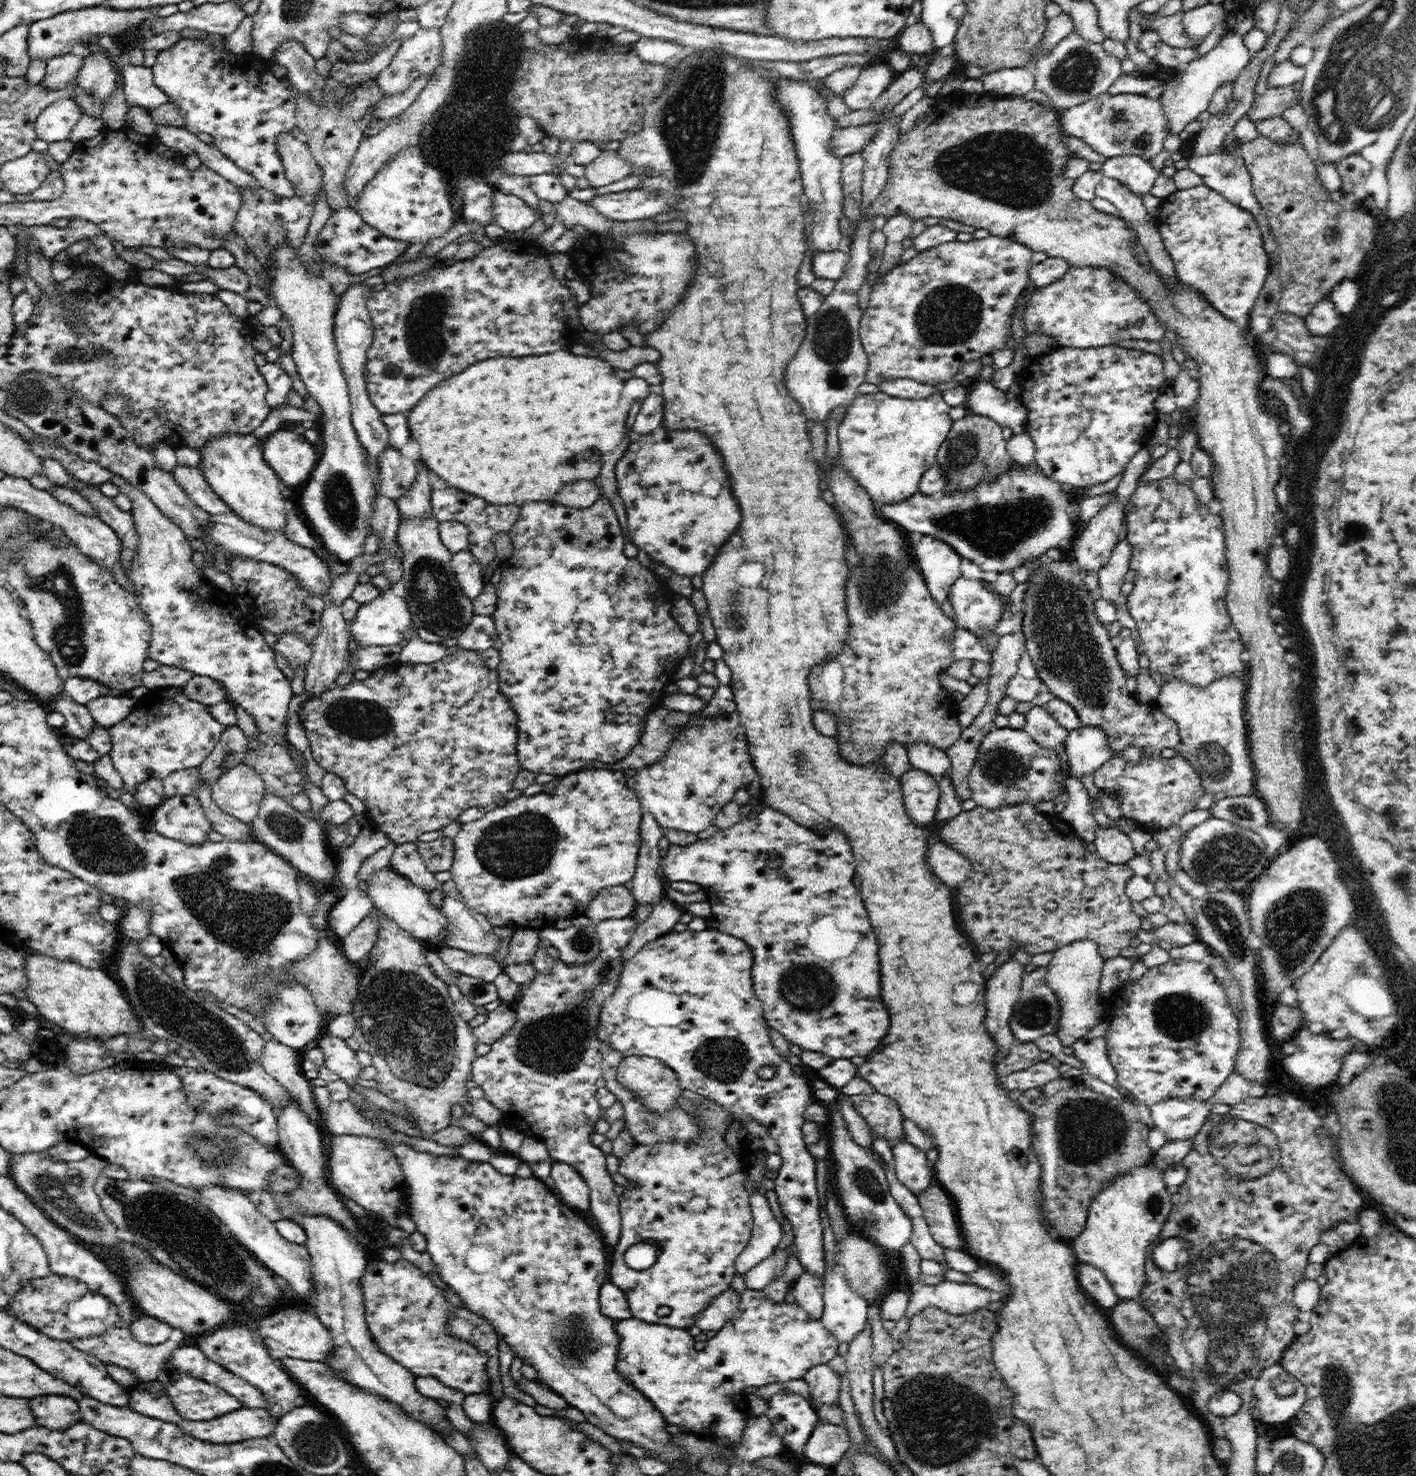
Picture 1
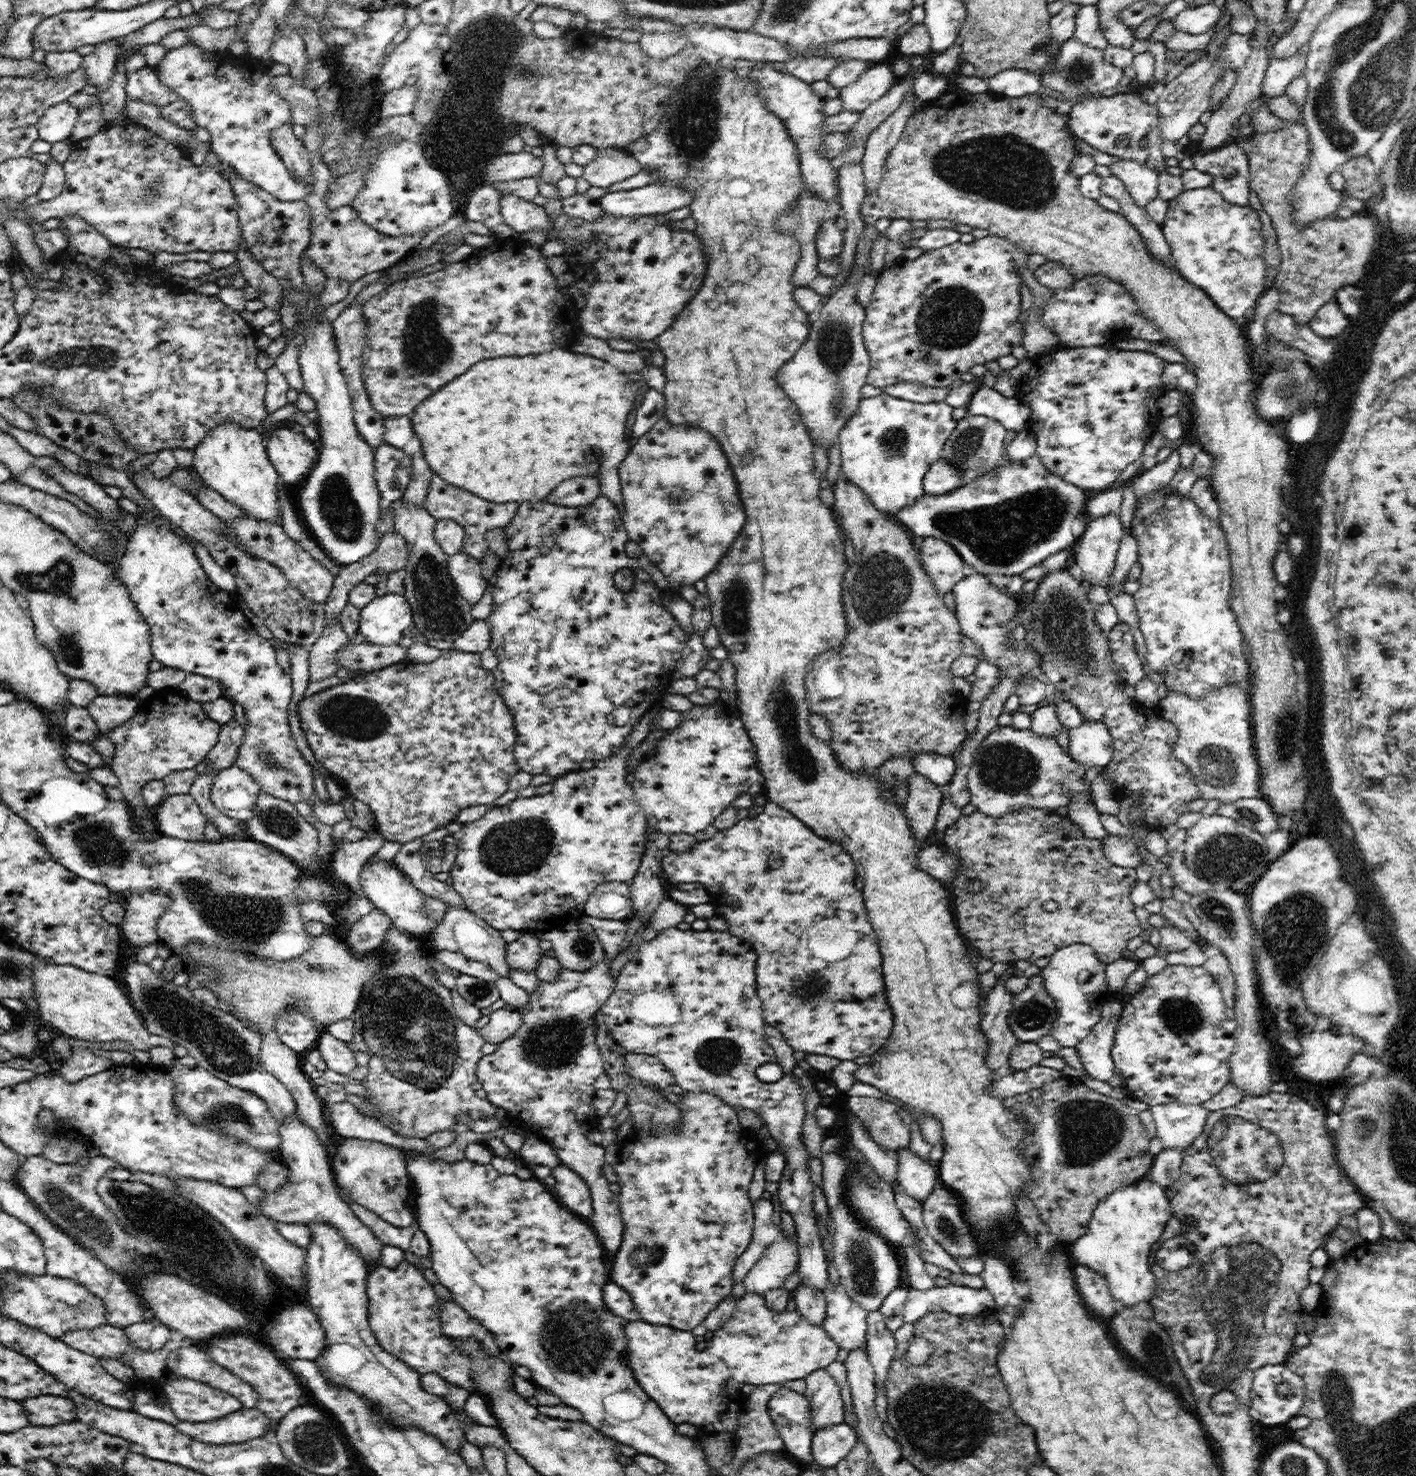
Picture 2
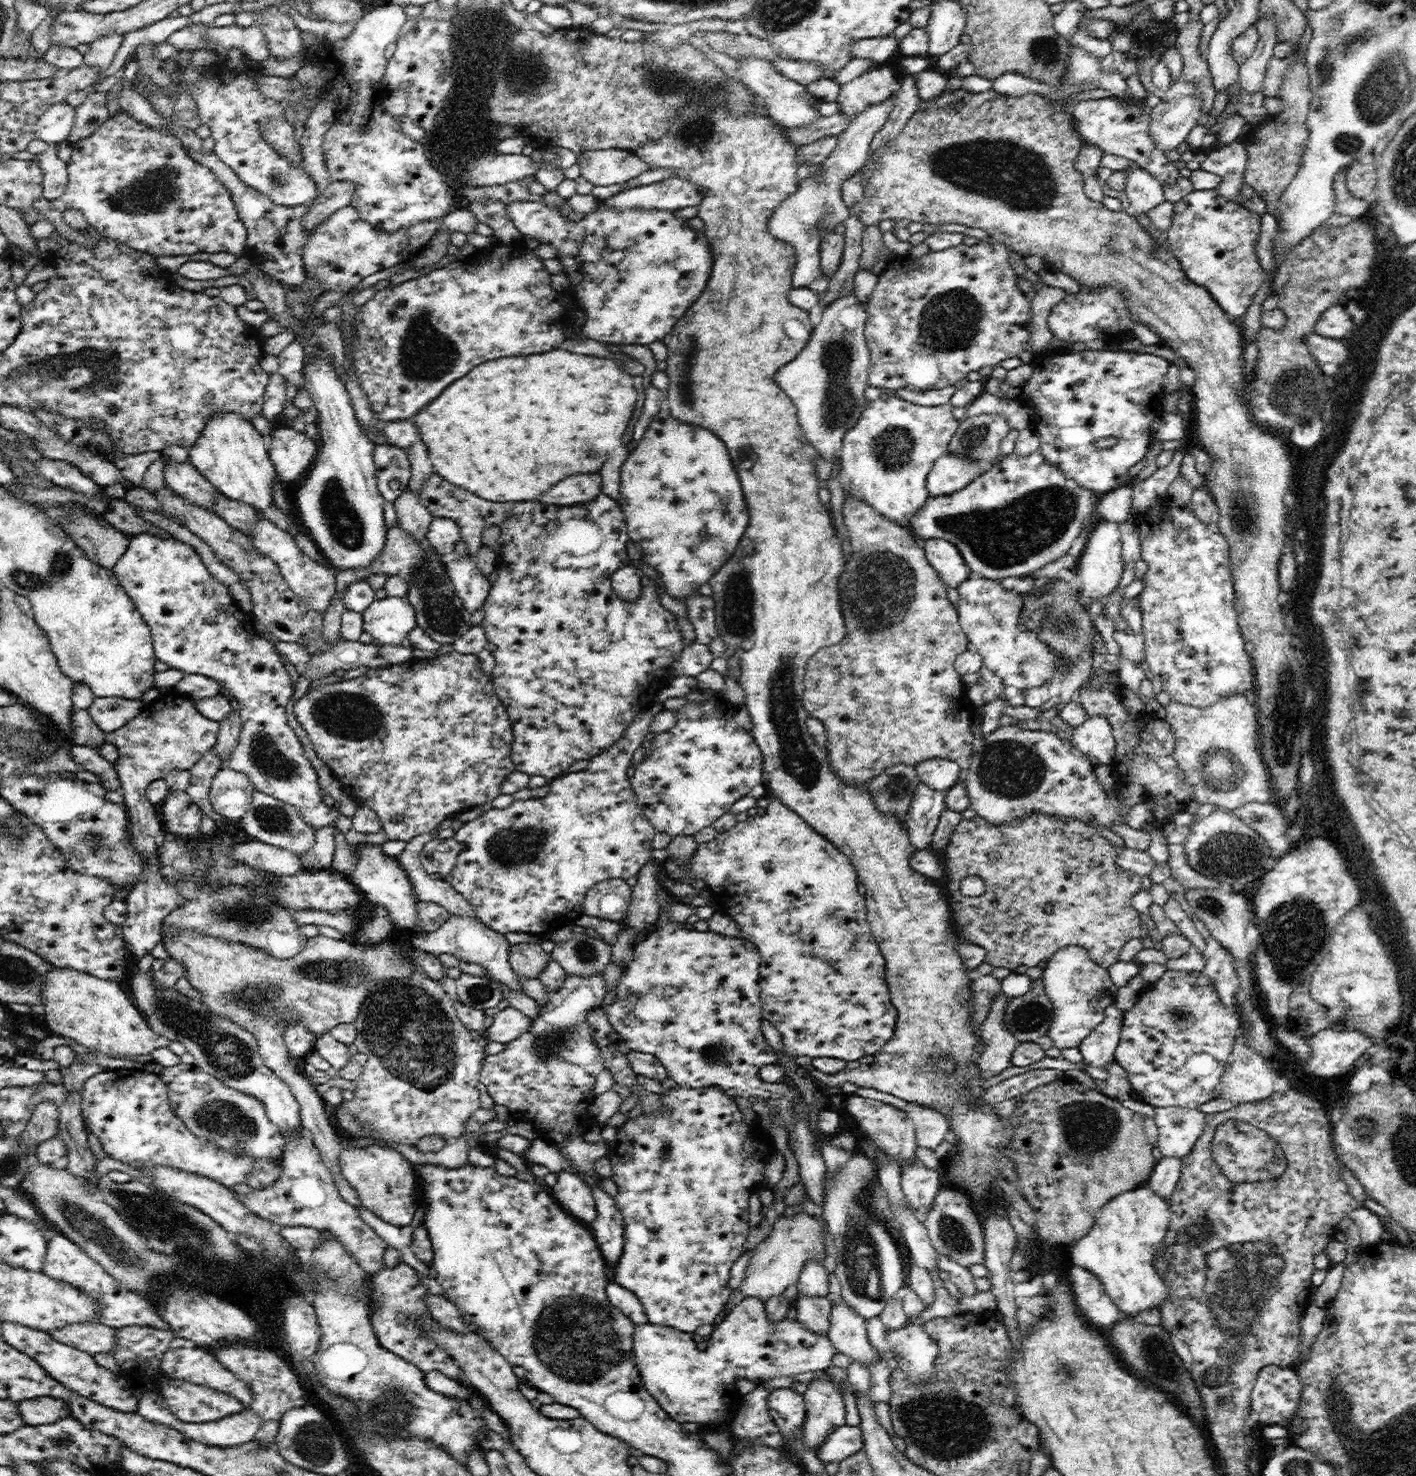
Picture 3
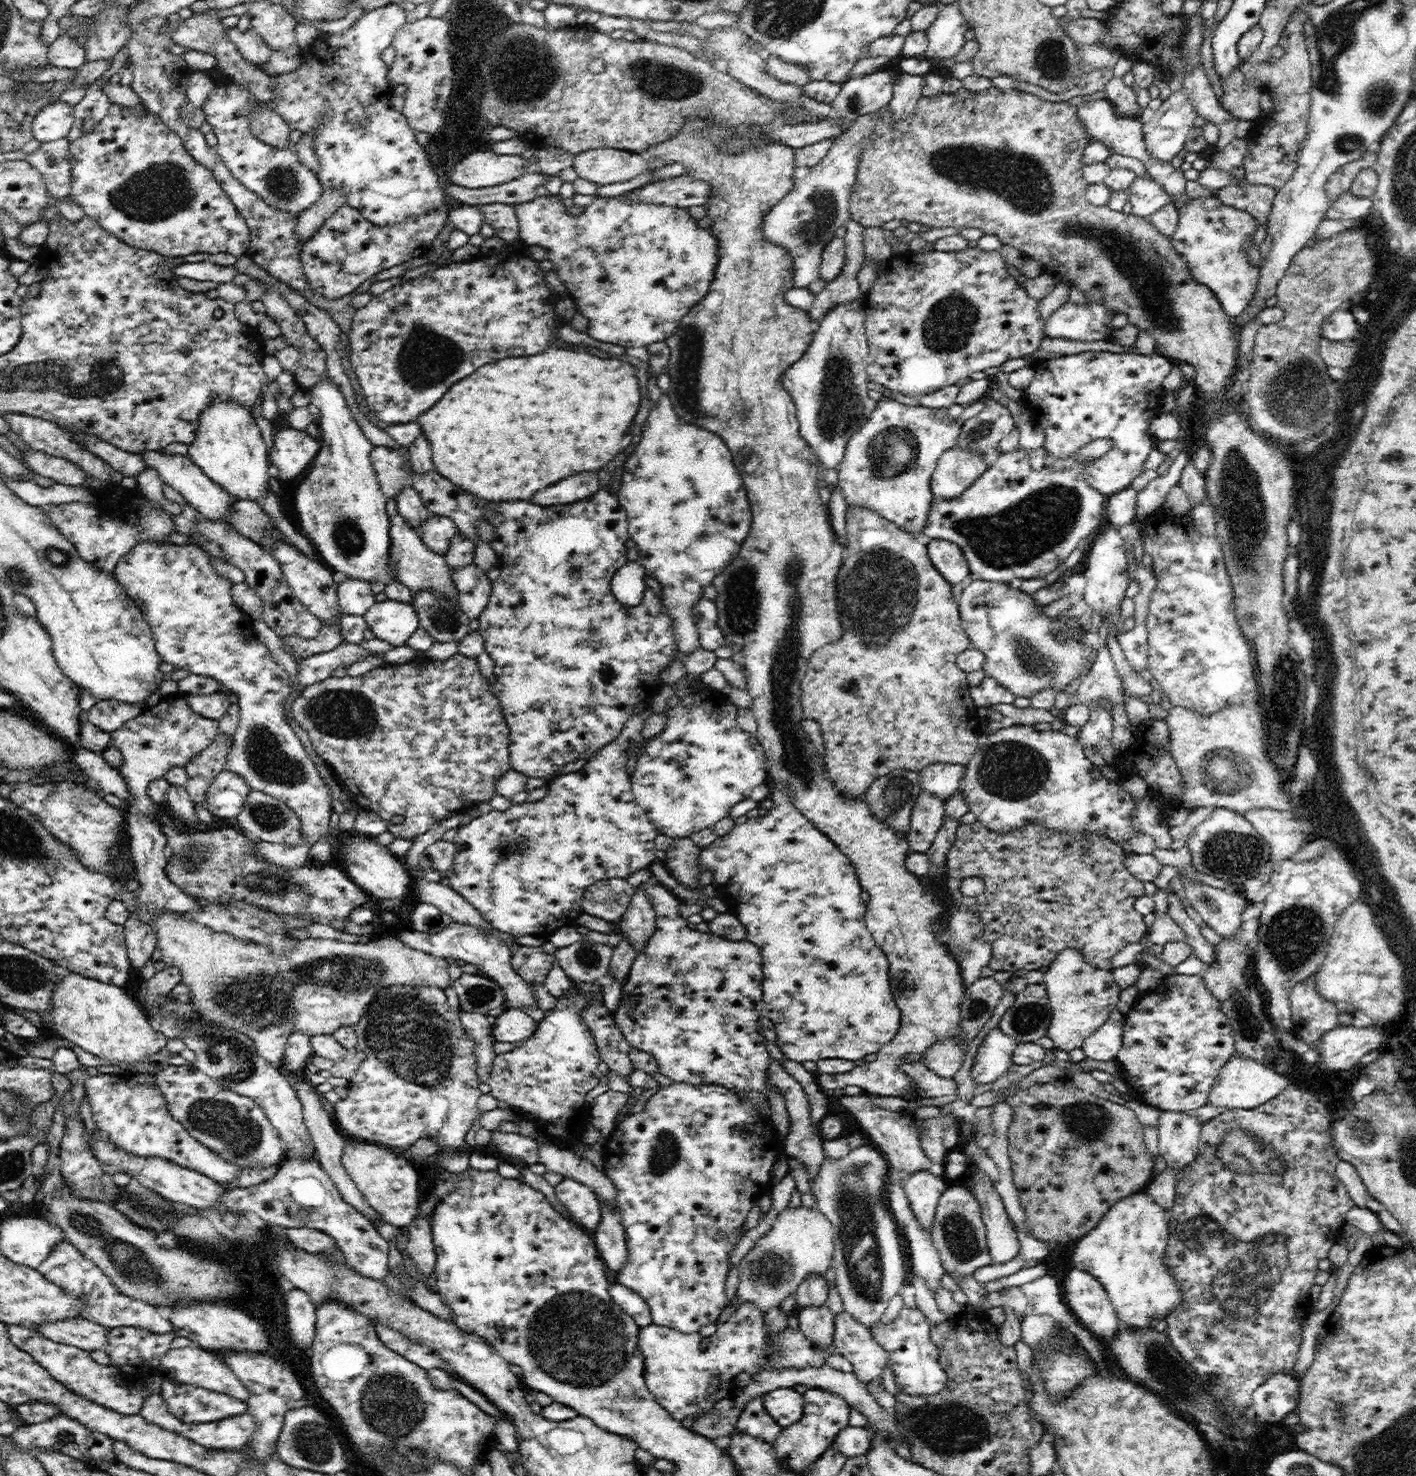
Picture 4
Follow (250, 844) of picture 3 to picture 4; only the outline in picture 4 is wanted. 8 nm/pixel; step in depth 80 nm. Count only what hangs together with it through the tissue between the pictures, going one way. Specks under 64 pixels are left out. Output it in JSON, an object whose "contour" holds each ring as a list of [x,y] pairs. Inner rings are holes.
{"contour":[[[196,542],[164,546],[156,543],[139,544],[119,558],[115,576],[119,584],[126,588],[126,593],[141,602],[145,620],[153,632],[155,647],[164,662],[175,664],[177,668],[189,668],[194,674],[213,676],[239,698],[239,720],[225,768],[240,775],[250,789],[260,790],[283,801],[296,814],[301,823],[300,842],[263,842],[260,844],[260,855],[272,863],[303,866],[311,848],[336,829],[337,811],[333,807],[332,790],[320,776],[318,766],[308,755],[296,732],[282,718],[280,702],[288,694],[288,673],[274,661],[266,645],[258,641],[253,621],[247,619],[243,610],[234,602],[234,582],[218,570],[211,554]]]}

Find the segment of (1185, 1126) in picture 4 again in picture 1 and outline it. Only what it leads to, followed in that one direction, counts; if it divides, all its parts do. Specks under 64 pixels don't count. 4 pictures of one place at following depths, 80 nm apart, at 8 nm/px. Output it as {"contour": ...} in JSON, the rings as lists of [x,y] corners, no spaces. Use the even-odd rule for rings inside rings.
{"contour":[[[1168,1099],[1153,1104],[1151,1117],[1156,1129],[1164,1134],[1166,1143],[1191,1141],[1211,1115],[1203,1101]]]}

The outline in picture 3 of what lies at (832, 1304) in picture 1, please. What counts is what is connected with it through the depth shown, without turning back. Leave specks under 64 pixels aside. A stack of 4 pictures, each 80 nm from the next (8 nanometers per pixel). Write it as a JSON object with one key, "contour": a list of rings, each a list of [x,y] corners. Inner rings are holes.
{"contour":[[[843,1303],[833,1308],[831,1321],[828,1338],[835,1352],[848,1356],[852,1363],[860,1363],[868,1369],[868,1374],[877,1362],[893,1357],[892,1351],[880,1350],[872,1345],[864,1317],[848,1309]]]}

